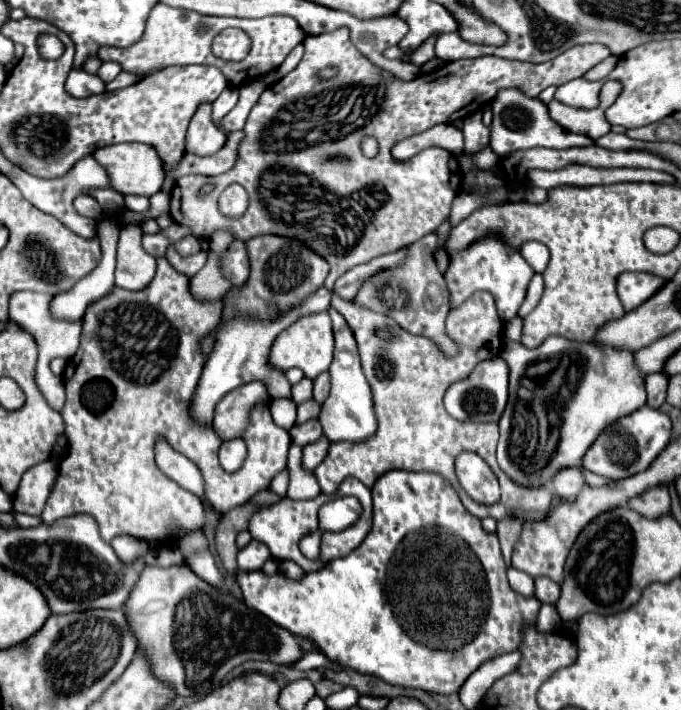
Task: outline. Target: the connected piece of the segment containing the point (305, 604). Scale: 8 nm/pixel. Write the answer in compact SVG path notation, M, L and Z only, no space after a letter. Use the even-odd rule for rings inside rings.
M389 470L375 482L371 494L373 528L349 556L331 560L317 572L305 572L301 580L289 580L279 572L269 576L263 570L237 570L235 576L243 590L245 604L273 620L277 626L295 632L295 636L307 636L333 662L339 660L343 666L379 676L385 682L403 688L421 688L431 694L455 694L469 674L485 660L517 650L521 628L525 622L537 620L541 602L511 590L497 534L489 534L481 528L481 520L465 510L457 492L445 478L433 472ZM423 632L427 632L427 636L437 632L439 638L453 632L457 632L457 636L453 636L453 648L429 648L429 644L413 640L421 638Z

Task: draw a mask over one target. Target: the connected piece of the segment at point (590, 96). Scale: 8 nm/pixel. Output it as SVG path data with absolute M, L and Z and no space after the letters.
M575 78L565 84L561 84L555 92L555 100L575 106L575 108L597 108L599 106L599 90L605 84L605 80L585 80L585 78Z

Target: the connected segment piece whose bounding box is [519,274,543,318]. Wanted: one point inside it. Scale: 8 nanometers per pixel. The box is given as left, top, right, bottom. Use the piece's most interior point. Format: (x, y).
(535, 289)

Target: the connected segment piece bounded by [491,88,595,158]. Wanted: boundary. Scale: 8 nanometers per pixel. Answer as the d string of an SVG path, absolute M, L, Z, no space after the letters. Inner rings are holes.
M505 88L499 90L499 94L491 102L493 110L493 136L491 136L491 148L499 158L505 158L509 152L515 150L527 150L527 148L555 148L555 150L565 150L565 148L583 148L583 146L593 146L595 140L589 136L573 134L559 126L547 110L547 104L543 104L539 98L529 98L525 96L519 88Z

